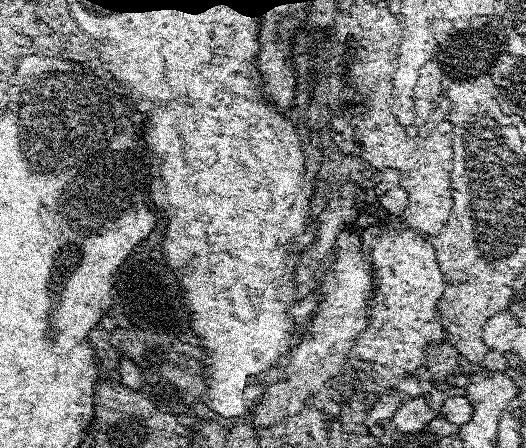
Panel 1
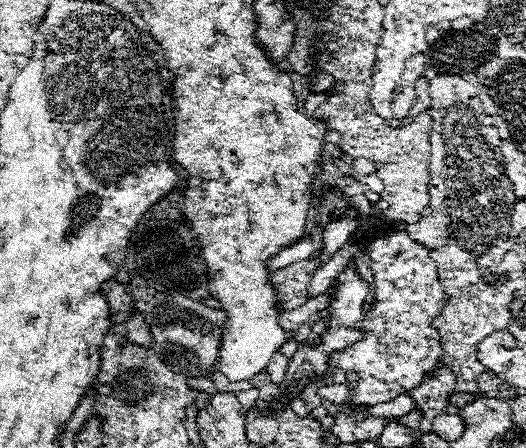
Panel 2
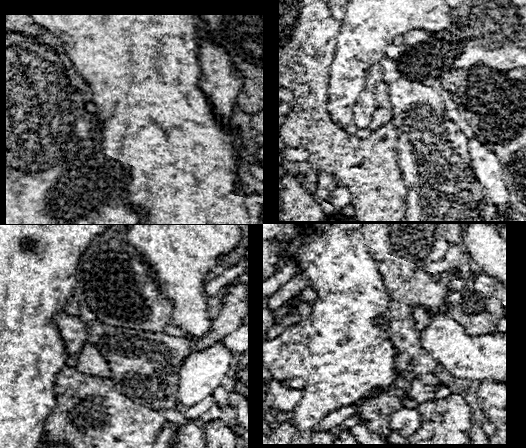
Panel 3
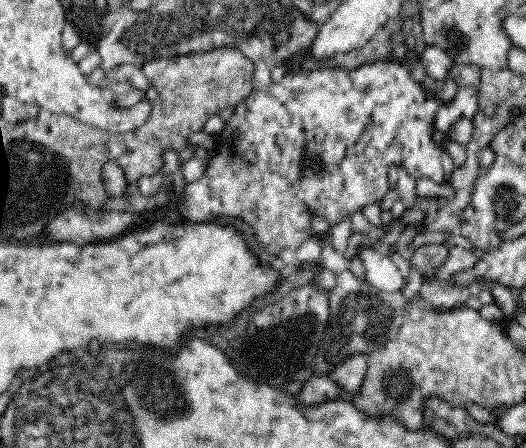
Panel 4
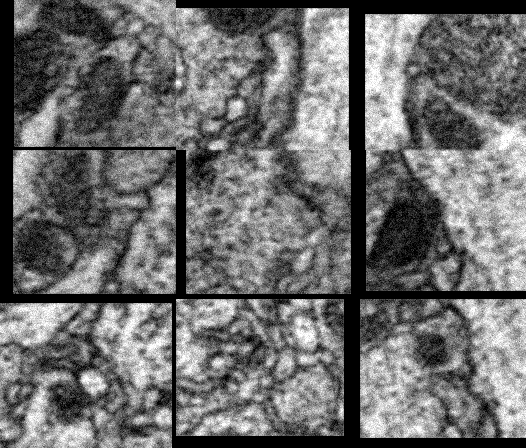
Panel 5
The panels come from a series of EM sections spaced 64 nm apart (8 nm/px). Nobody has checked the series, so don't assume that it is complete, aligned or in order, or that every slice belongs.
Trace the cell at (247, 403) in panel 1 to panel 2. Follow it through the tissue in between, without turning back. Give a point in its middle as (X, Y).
(249, 399)

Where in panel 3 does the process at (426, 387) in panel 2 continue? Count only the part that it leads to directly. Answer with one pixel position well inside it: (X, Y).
(377, 411)

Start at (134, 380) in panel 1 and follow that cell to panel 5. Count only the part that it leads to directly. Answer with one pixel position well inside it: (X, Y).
(418, 304)

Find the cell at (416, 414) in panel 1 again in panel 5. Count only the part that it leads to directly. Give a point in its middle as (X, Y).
(166, 417)

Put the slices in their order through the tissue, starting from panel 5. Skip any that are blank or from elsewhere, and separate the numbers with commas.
5, 4, 3, 2, 1

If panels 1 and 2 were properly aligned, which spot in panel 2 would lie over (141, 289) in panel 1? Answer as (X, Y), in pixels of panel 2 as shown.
(155, 246)

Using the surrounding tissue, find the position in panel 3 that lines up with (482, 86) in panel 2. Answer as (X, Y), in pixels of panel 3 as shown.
(445, 91)

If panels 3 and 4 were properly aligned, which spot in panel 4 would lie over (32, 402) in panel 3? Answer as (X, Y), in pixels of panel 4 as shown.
(385, 437)

